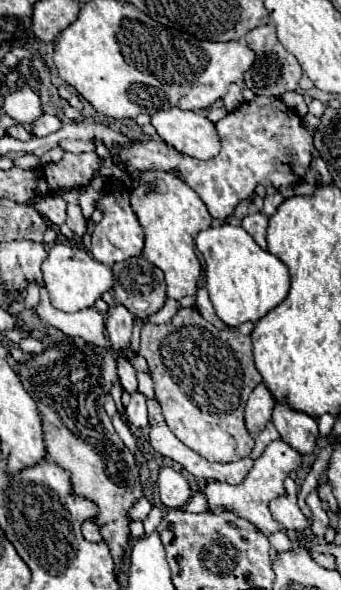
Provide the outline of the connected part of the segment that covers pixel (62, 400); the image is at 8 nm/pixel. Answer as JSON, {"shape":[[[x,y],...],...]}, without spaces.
{"shape":[[[117,304],[109,312],[105,326],[109,348],[81,348],[81,340],[67,338],[61,346],[51,346],[21,362],[19,378],[39,408],[49,458],[71,472],[73,490],[77,490],[77,494],[99,504],[99,516],[95,522],[99,524],[103,540],[113,550],[117,570],[121,570],[121,556],[129,540],[127,510],[143,496],[143,486],[139,482],[135,460],[115,432],[103,402],[109,396],[111,386],[119,382],[119,358],[127,360],[133,314],[125,306]]]}

